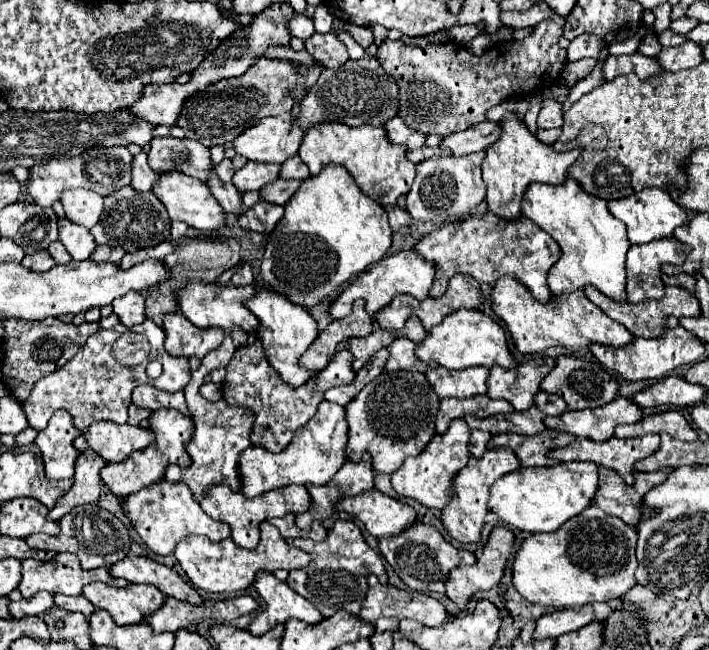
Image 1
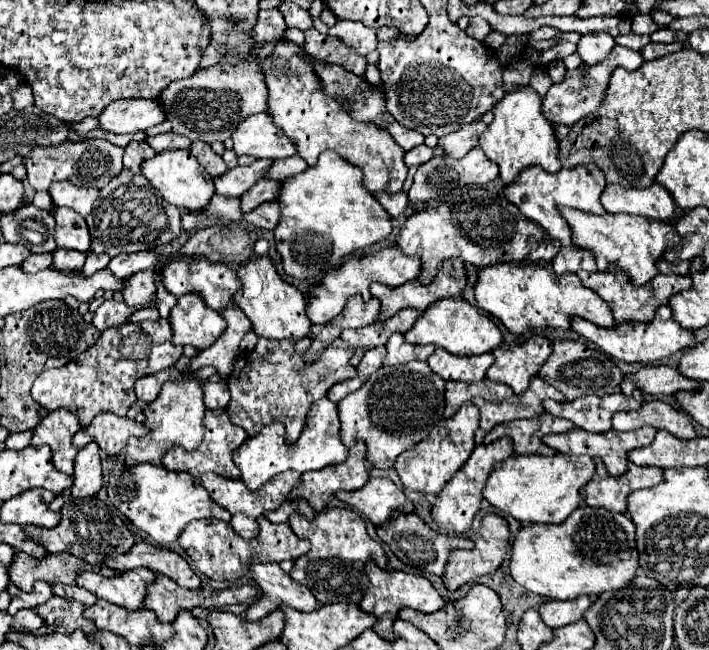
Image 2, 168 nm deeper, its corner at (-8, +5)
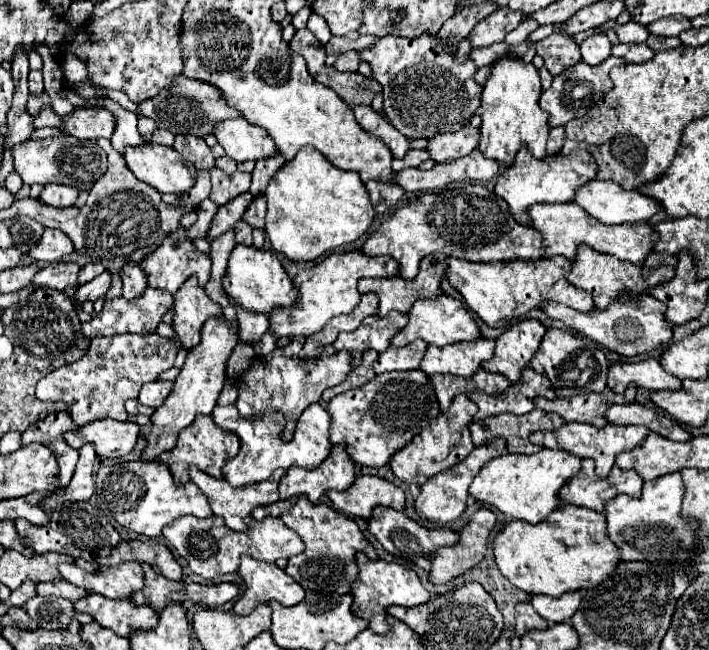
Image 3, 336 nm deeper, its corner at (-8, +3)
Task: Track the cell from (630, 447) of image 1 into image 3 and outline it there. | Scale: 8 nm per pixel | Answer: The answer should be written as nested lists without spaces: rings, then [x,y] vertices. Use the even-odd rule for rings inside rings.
[[[568,422],[564,424],[560,430],[538,430],[534,434],[530,434],[530,442],[544,446],[544,448],[556,448],[556,450],[564,450],[570,452],[578,458],[592,458],[596,462],[596,474],[600,478],[608,476],[608,470],[614,466],[614,458],[620,452],[632,450],[634,446],[642,444],[644,438],[648,436],[648,428],[644,426],[614,426],[614,424],[606,424],[604,428],[596,428],[596,426],[588,426],[588,424],[578,424],[578,422]]]

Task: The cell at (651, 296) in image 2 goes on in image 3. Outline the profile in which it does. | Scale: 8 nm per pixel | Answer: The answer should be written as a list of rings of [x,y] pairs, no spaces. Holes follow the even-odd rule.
[[[580,246],[576,252],[576,260],[572,262],[572,270],[568,272],[568,282],[574,284],[576,288],[582,288],[592,294],[594,306],[604,308],[608,302],[612,302],[618,294],[624,290],[632,290],[634,294],[646,292],[650,286],[658,286],[662,282],[668,282],[674,278],[674,268],[672,266],[658,266],[658,268],[646,268],[646,266],[632,266],[632,262],[624,262],[618,258],[612,258],[610,254],[600,254],[590,246]]]

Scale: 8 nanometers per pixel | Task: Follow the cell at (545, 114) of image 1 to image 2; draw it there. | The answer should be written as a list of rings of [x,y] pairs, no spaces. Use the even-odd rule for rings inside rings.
[[[616,46],[602,62],[598,62],[594,66],[580,64],[576,70],[568,70],[566,78],[562,82],[558,82],[558,84],[552,84],[552,88],[548,90],[546,98],[542,100],[544,116],[552,124],[572,126],[574,122],[578,122],[580,118],[584,118],[586,114],[594,112],[600,106],[602,94],[604,94],[604,90],[608,86],[608,80],[610,80],[610,74],[614,72],[614,68],[624,66],[626,70],[638,70],[642,64],[644,64],[642,52],[636,52],[636,50],[630,50],[630,48],[624,48],[624,46]]]

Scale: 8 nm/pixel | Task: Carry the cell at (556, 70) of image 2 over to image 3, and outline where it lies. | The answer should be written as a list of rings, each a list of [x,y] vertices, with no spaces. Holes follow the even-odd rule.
[[[554,32],[552,36],[540,40],[536,44],[536,48],[538,48],[538,56],[544,58],[544,62],[546,62],[544,66],[554,76],[560,74],[564,68],[574,66],[576,62],[582,60],[580,46],[562,32]]]

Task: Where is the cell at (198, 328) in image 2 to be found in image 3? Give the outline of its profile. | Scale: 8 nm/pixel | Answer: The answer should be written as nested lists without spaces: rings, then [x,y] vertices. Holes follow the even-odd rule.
[[[190,276],[174,296],[174,330],[182,340],[182,346],[190,350],[200,342],[200,330],[208,316],[220,316],[220,304],[212,302],[196,276]]]

